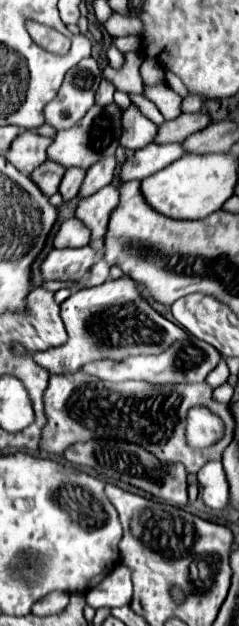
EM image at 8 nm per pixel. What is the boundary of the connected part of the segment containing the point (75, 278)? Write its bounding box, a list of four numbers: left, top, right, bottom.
[40,246,96,282]

